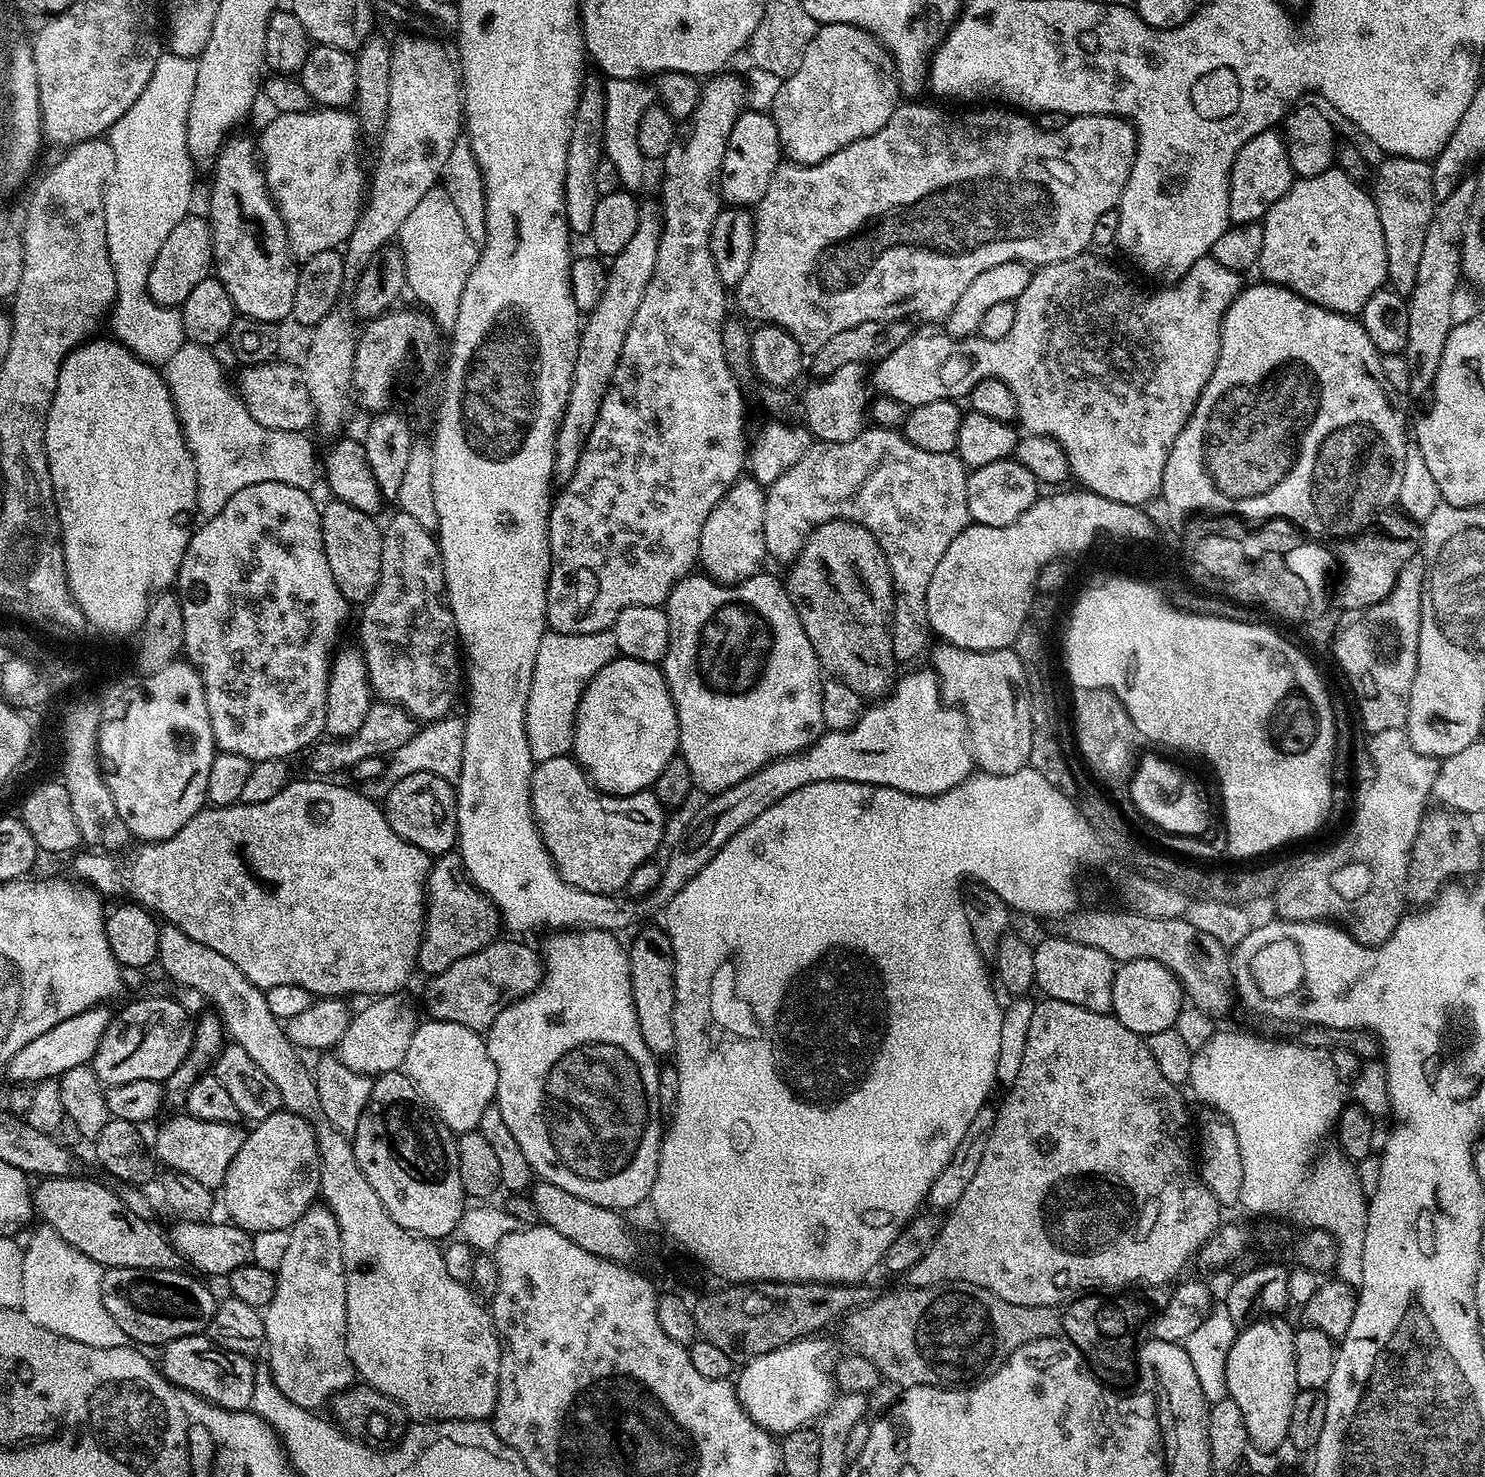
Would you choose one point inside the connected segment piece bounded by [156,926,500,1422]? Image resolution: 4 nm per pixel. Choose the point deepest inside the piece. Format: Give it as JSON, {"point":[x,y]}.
{"point":[414,1334]}

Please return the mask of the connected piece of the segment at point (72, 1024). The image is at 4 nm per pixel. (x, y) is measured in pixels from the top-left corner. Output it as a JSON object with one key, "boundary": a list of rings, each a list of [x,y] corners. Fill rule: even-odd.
{"boundary":[[[95,1006],[66,1018],[66,1022],[58,1022],[58,1026],[46,1030],[46,1034],[38,1034],[34,1042],[26,1042],[26,1046],[22,1046],[22,1050],[10,1058],[7,1075],[12,1075],[16,1079],[13,1081],[21,1085],[35,1086],[42,1080],[56,1080],[66,1070],[74,1070],[74,1066],[88,1064],[98,1050],[98,1042],[108,1028],[109,1019],[110,1012],[104,1006]]]}

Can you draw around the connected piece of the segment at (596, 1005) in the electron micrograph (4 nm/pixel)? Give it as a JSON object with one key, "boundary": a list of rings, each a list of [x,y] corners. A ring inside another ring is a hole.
{"boundary":[[[597,928],[564,930],[553,936],[556,937],[548,944],[546,971],[543,973],[540,985],[530,995],[507,1004],[502,1014],[498,1014],[498,1018],[494,1018],[494,1022],[488,1027],[486,1033],[488,1053],[498,1070],[494,1104],[499,1108],[506,1126],[510,1126],[510,1134],[514,1134],[522,1154],[526,1154],[526,1162],[530,1162],[533,1173],[541,1181],[562,1186],[562,1190],[570,1190],[570,1194],[578,1194],[578,1198],[586,1198],[586,1202],[594,1202],[598,1206],[617,1210],[636,1208],[652,1195],[654,1178],[658,1174],[662,1121],[658,1106],[658,1078],[660,1077],[658,1060],[652,1055],[646,1042],[642,1042],[642,1030],[638,1030],[638,1014],[634,1010],[628,954],[625,945],[620,945],[613,933],[603,932]]]}

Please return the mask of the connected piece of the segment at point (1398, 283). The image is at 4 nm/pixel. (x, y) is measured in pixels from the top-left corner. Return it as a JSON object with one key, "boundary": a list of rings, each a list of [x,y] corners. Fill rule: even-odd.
{"boundary":[[[1388,156],[1374,172],[1374,180],[1375,176],[1374,199],[1382,222],[1382,234],[1386,238],[1387,283],[1391,291],[1408,298],[1415,288],[1427,230],[1438,205],[1433,192],[1433,165],[1409,156]]]}

